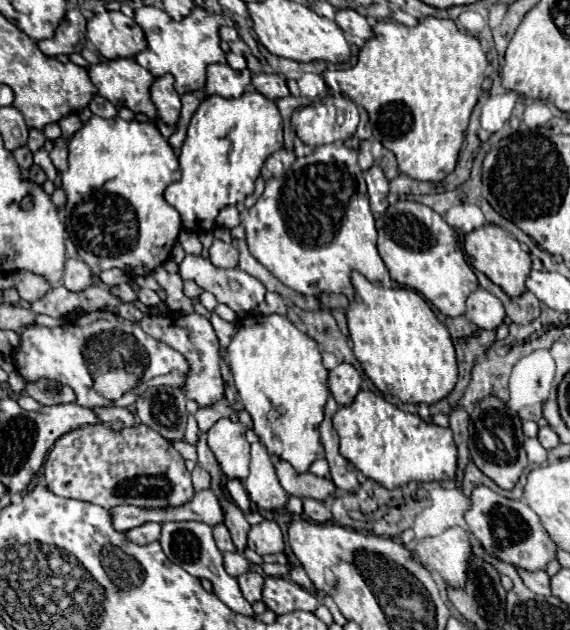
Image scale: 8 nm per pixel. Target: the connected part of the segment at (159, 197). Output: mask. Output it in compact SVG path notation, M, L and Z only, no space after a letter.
M92 115L68 141L68 153L70 167L66 173L62 173L62 187L68 195L66 229L82 261L96 275L112 267L122 269L130 277L150 275L170 257L182 227L178 211L164 201L164 189L170 183L180 181L178 157L174 155L170 143L150 121L138 123L136 119L124 121L122 117L106 121L98 115Z

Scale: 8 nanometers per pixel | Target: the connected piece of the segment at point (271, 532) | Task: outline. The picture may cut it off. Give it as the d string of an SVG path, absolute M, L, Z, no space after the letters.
M264 521L250 529L248 547L258 555L278 553L284 549L284 535L274 521Z

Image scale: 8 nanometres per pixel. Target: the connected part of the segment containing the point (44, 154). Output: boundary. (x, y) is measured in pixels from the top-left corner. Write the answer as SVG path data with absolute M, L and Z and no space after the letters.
M40 149L40 151L36 151L34 153L34 163L38 163L44 171L46 171L46 175L48 175L48 179L50 181L54 181L56 178L56 169L54 169L54 165L48 157L48 151L46 149Z

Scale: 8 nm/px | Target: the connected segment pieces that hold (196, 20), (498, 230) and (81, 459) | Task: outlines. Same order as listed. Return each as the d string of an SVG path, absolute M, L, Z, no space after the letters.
M140 7L134 11L134 21L142 27L146 35L146 43L148 43L148 47L136 55L136 61L144 69L148 69L154 77L160 77L166 73L174 75L176 79L174 89L180 95L188 91L204 89L206 67L210 63L226 63L224 51L220 49L220 37L218 37L220 25L234 25L226 15L206 13L204 9L196 7L182 21L174 21L158 7Z
M484 225L484 227L478 227L478 229L470 231L470 233L466 233L466 237L464 237L464 251L466 251L472 267L482 271L492 283L502 287L510 297L518 297L518 295L522 295L526 291L524 281L526 281L526 277L530 273L530 255L502 227L498 227L498 225Z
M96 423L64 433L48 453L48 459L44 463L44 475L46 485L54 495L88 501L104 509L114 509L118 505L134 505L140 509L166 509L170 507L170 499L174 499L174 507L182 507L194 497L192 479L186 471L182 455L160 433L142 423L126 427L124 431L112 431L104 423Z

